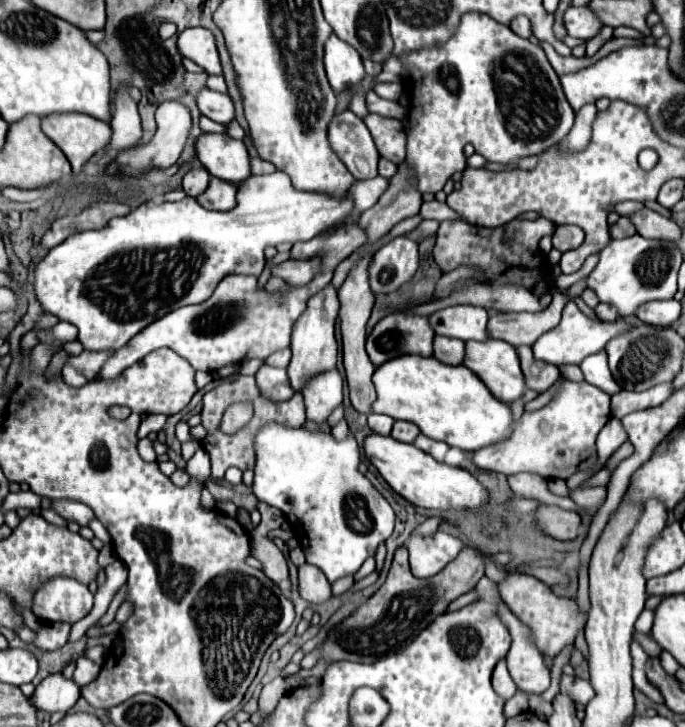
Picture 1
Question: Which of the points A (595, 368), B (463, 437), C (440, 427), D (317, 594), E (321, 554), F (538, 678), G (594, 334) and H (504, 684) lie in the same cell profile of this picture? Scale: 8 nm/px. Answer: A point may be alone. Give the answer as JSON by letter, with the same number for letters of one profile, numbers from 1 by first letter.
{"A":1,"B":2,"C":2,"D":3,"E":4,"F":5,"G":6,"H":7}

